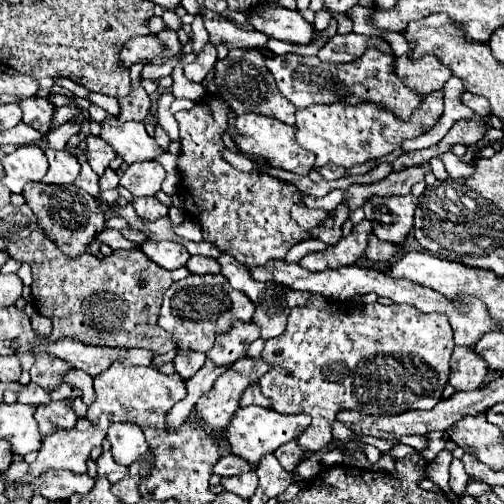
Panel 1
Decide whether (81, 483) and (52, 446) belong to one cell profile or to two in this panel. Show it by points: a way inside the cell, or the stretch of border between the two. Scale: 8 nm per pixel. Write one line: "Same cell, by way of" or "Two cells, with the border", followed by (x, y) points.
Two cells, with the border (21, 480), (23, 483), (33, 482), (41, 473), (48, 470), (64, 469), (74, 474), (86, 473)

